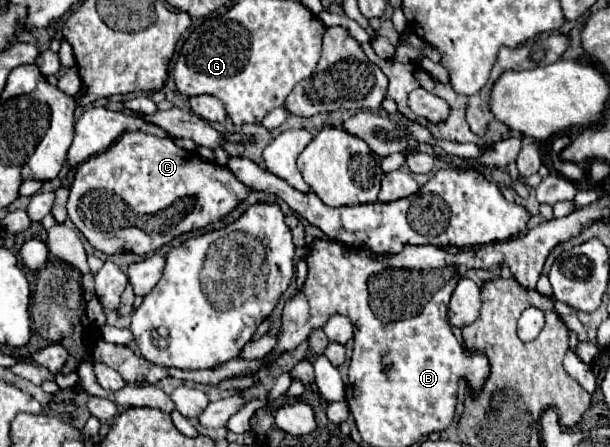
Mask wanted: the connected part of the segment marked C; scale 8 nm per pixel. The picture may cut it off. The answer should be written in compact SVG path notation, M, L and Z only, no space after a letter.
M126 131L106 151L78 165L66 209L70 221L82 231L94 249L106 255L124 251L146 255L186 231L200 229L222 219L246 197L248 187L240 183L228 167L202 159L196 151L186 151L172 139L160 139L144 131Z

